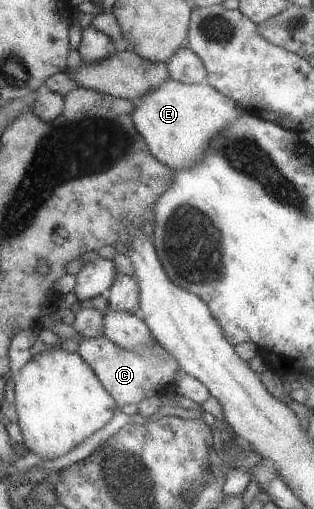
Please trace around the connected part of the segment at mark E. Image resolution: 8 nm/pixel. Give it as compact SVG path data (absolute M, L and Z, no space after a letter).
M170 78L133 105L130 120L144 139L148 152L172 170L198 163L213 136L228 129L238 117L250 115L235 100L203 82L187 85Z

